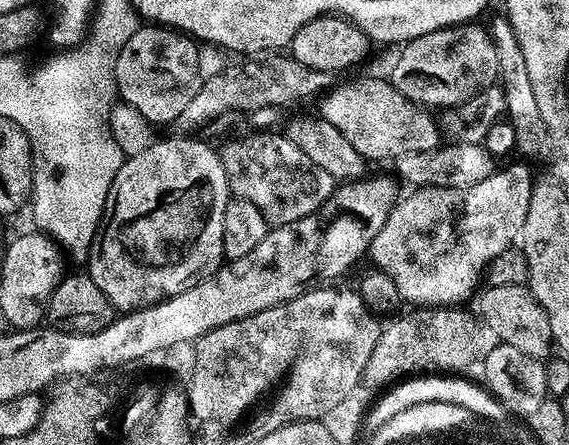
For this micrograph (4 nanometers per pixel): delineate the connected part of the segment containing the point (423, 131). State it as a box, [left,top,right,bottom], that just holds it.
[319,77,443,162]

